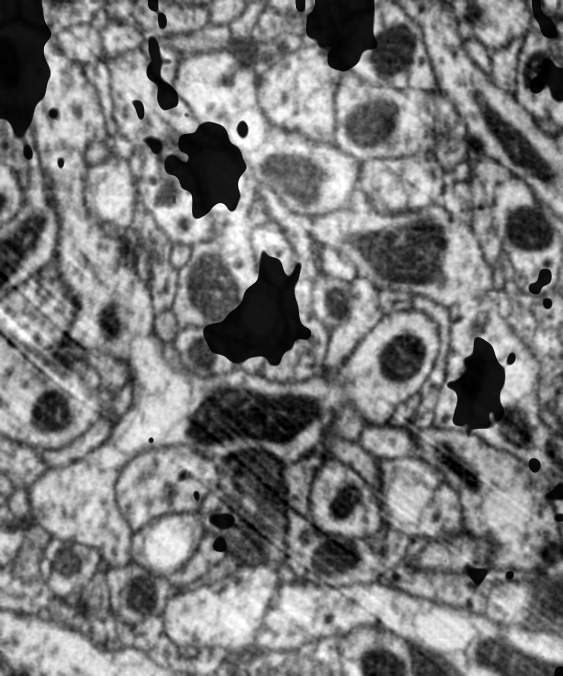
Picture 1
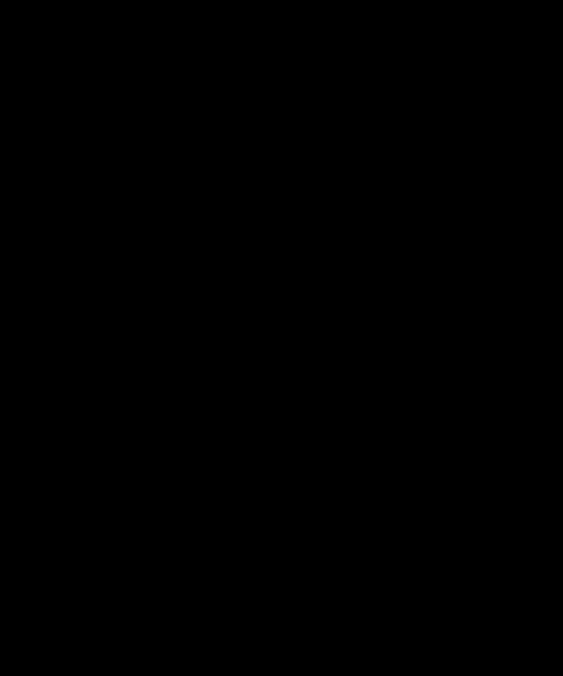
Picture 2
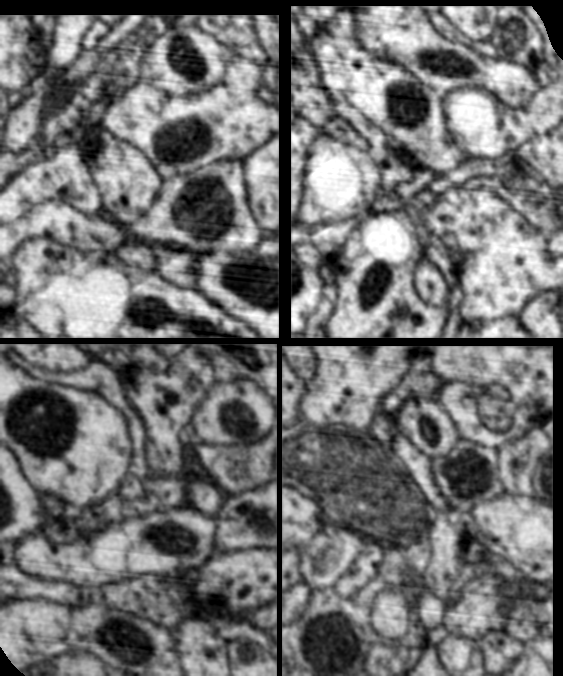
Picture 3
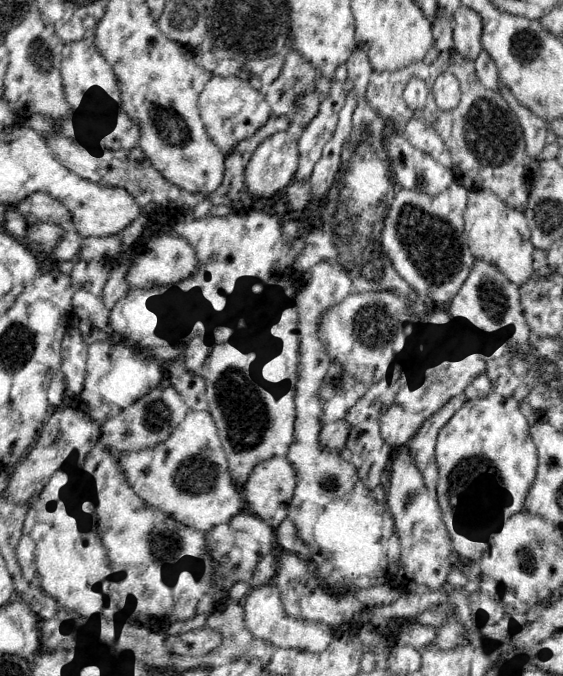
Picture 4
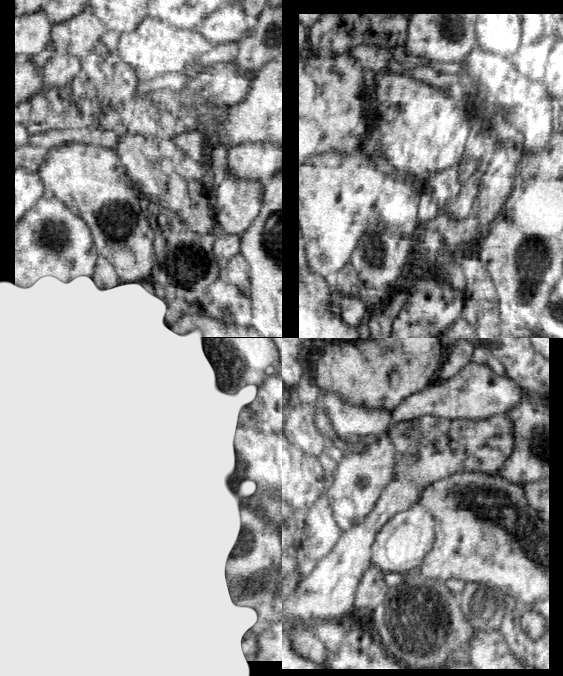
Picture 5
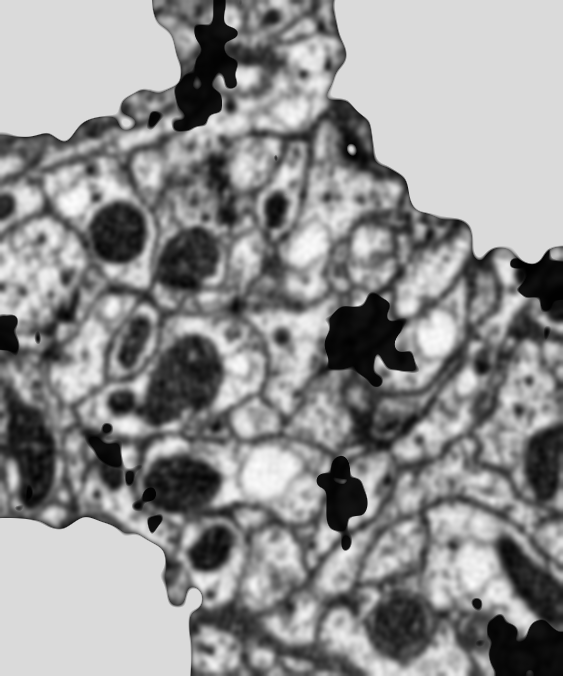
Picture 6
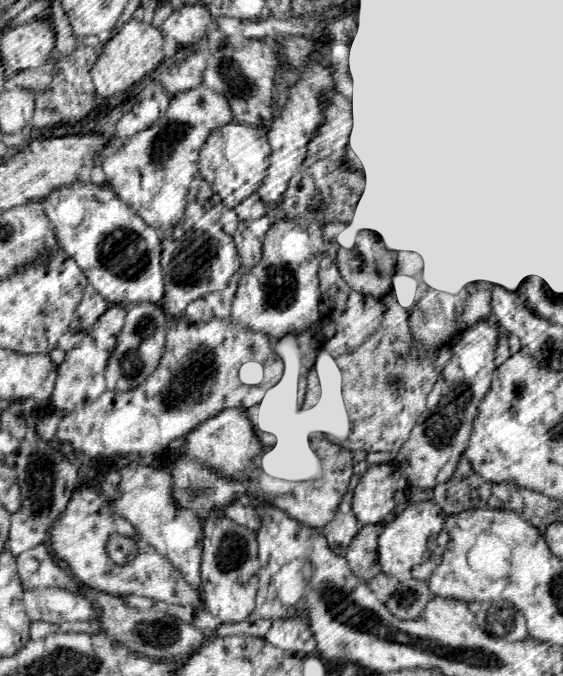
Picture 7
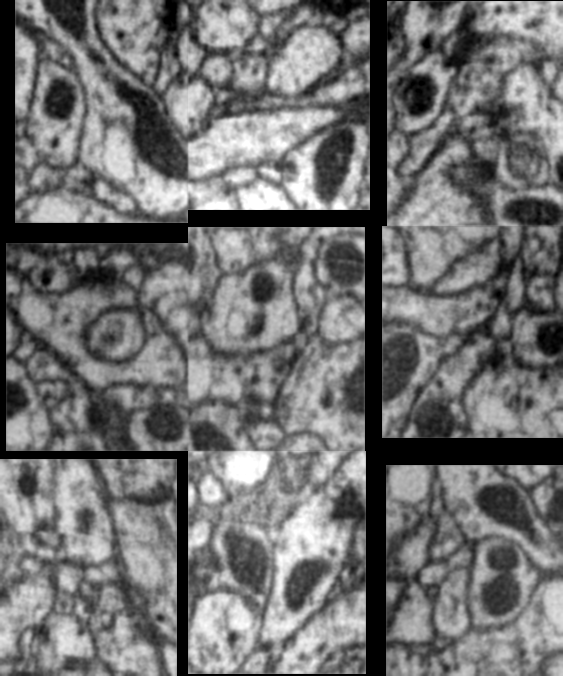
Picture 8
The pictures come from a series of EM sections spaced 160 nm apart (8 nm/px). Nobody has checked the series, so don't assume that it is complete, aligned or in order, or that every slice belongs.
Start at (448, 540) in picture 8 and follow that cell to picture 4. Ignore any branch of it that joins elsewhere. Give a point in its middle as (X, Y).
(421, 448)

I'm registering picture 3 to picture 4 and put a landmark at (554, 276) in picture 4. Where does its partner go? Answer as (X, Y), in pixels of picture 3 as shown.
(190, 616)

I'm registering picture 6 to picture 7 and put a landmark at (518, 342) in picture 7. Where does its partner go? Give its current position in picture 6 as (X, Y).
(518, 351)

